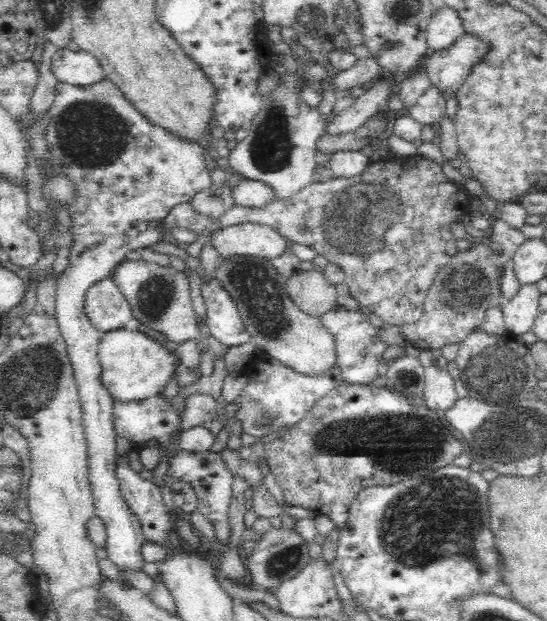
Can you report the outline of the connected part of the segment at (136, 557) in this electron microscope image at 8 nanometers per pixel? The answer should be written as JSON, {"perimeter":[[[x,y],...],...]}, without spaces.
{"perimeter":[[[106,78],[88,84],[74,86],[57,82],[55,99],[48,112],[48,124],[44,128],[47,162],[45,176],[64,177],[74,187],[74,200],[67,207],[70,213],[70,228],[74,238],[68,254],[68,267],[59,273],[56,282],[56,307],[54,317],[61,328],[68,357],[73,369],[79,402],[82,408],[82,425],[87,439],[88,472],[93,495],[95,515],[104,521],[108,558],[118,568],[140,570],[145,560],[141,554],[144,535],[138,517],[127,506],[117,479],[116,437],[113,424],[114,398],[102,383],[99,342],[103,333],[96,330],[85,313],[86,291],[99,280],[110,277],[117,264],[125,260],[130,250],[142,250],[162,240],[165,218],[170,209],[182,203],[189,203],[197,192],[210,190],[213,182],[211,171],[205,165],[204,149],[188,143],[170,131],[150,123],[134,109],[130,101],[111,80]]]}

